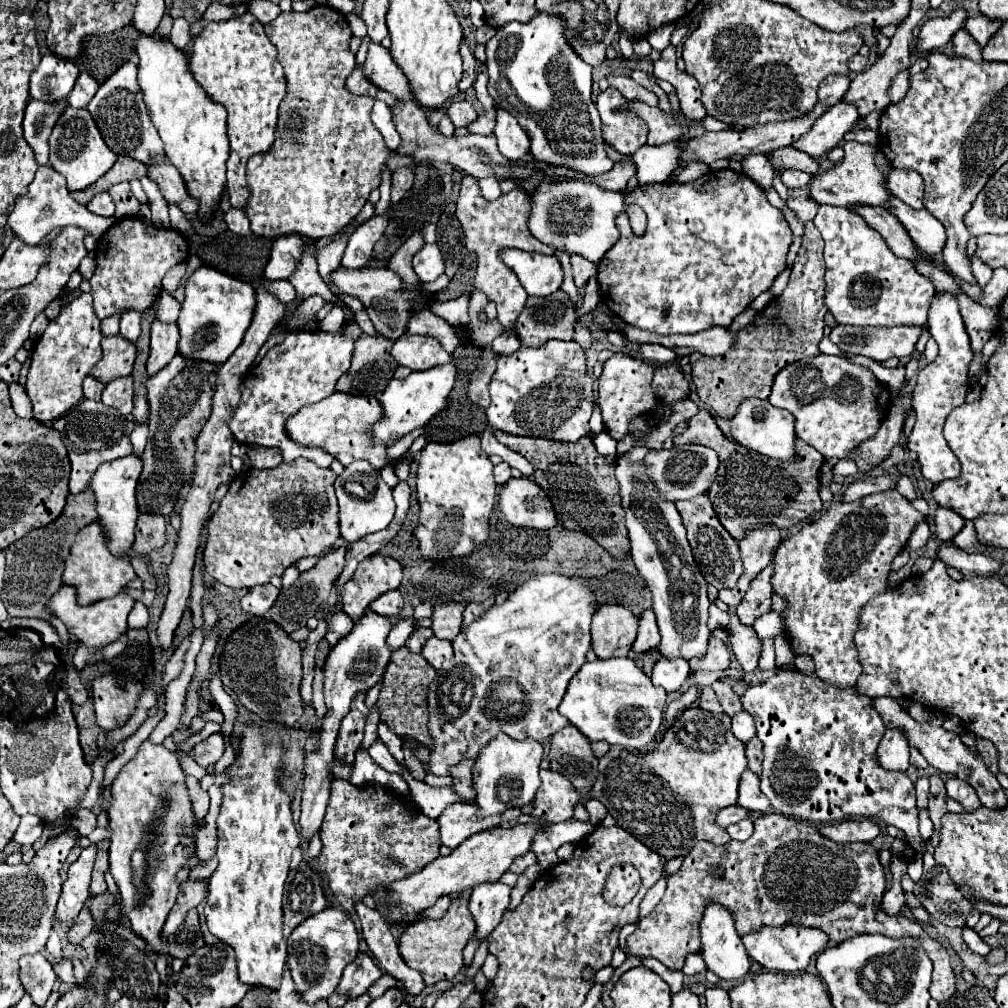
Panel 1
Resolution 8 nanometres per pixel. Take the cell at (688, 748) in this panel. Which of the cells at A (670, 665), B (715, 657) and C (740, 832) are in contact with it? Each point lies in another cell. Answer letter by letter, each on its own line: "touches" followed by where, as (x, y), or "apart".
A: apart
B: apart
C: touches (728, 833)

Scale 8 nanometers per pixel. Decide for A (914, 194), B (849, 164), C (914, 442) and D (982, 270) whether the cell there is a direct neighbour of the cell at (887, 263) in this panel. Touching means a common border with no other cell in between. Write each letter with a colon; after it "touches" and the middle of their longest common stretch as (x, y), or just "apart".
A: apart
B: touches (835, 205)
C: touches (928, 306)
D: apart

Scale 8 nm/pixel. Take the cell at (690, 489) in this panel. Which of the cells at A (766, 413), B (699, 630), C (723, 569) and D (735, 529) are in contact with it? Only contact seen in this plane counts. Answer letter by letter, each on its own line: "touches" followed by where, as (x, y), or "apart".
A: apart
B: touches (652, 482)
C: touches (689, 499)
D: touches (709, 448)

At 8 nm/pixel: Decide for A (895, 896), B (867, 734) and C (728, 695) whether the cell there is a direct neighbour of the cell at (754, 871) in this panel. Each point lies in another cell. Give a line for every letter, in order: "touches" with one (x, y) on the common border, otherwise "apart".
A: touches (891, 915)
B: touches (791, 817)
C: apart

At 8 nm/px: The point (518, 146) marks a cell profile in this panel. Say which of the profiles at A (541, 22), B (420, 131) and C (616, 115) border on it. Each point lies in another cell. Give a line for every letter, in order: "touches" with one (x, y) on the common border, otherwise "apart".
A: touches (519, 125)
B: touches (499, 149)
C: apart

